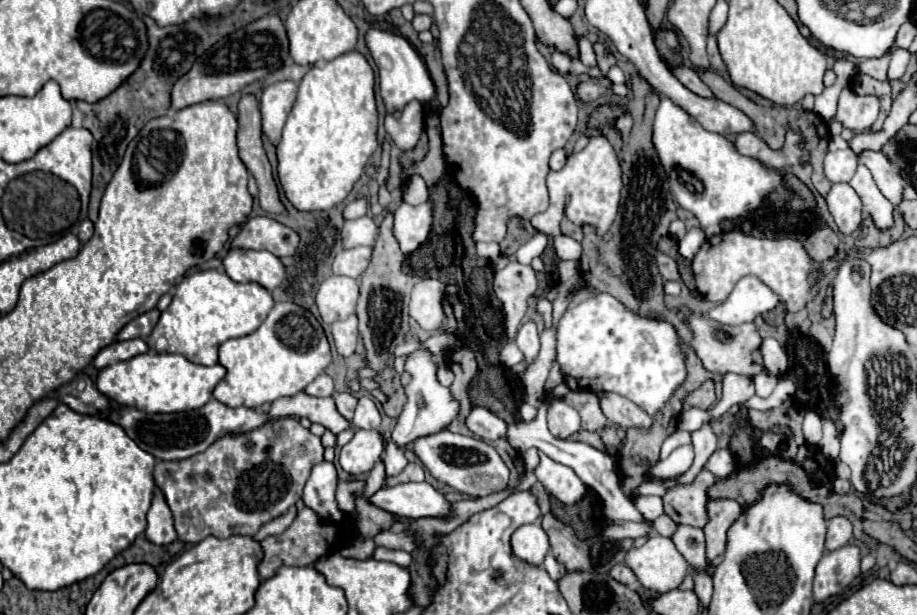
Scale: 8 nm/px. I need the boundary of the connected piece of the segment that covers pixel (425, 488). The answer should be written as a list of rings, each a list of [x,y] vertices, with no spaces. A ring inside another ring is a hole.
[[[425,481],[423,483],[401,483],[395,487],[381,487],[369,501],[379,509],[385,509],[395,515],[413,517],[413,519],[453,517],[453,507],[445,499],[445,495],[435,491]]]

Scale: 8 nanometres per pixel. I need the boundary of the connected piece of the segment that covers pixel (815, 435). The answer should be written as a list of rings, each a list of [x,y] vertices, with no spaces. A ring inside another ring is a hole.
[[[807,411],[803,421],[803,435],[811,445],[817,445],[821,441],[821,417],[815,411]]]

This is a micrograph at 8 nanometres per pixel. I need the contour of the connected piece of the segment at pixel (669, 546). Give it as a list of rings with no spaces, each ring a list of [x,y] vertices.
[[[653,535],[645,545],[631,547],[625,555],[625,565],[635,573],[643,587],[655,593],[677,589],[689,571],[689,563],[673,541],[663,535]]]

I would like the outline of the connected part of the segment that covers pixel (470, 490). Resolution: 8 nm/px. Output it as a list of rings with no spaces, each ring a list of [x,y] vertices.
[[[439,431],[433,435],[419,437],[413,443],[407,443],[405,449],[413,451],[437,481],[447,483],[455,491],[465,493],[473,499],[503,491],[509,485],[507,465],[503,463],[499,453],[483,439],[473,439],[451,431]]]

